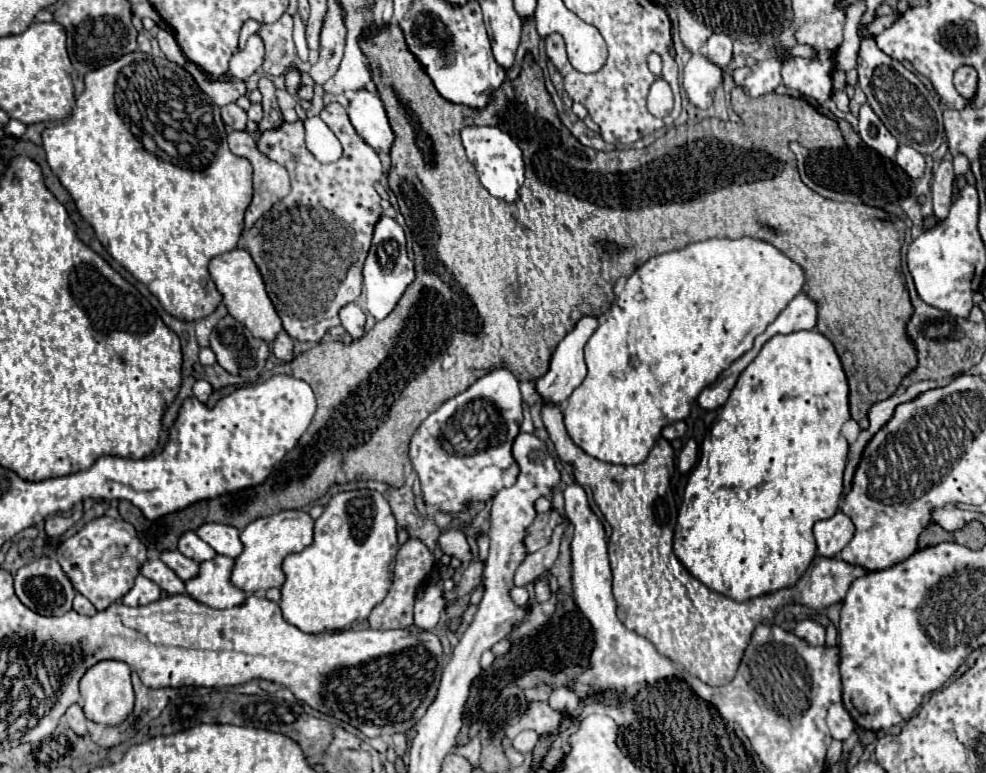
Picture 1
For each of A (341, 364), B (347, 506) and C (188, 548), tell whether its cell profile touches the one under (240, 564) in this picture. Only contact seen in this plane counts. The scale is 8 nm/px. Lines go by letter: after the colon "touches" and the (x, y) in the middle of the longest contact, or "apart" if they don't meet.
A: touches (269, 515)
B: touches (296, 552)
C: apart

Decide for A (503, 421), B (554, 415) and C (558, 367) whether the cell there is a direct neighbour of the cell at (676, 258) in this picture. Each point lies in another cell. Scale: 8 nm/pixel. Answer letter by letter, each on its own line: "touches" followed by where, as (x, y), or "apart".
A: apart
B: touches (595, 456)
C: touches (584, 361)

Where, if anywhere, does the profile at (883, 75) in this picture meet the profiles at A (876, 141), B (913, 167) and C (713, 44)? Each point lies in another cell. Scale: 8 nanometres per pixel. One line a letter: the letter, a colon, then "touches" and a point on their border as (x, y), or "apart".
A: touches (882, 122)
B: touches (913, 148)
C: apart

